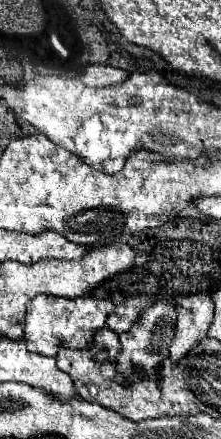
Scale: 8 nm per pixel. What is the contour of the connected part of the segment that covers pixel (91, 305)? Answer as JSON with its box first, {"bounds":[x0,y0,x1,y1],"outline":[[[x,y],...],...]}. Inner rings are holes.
{"bounds":[25,295,115,357],"outline":[[[37,295],[25,313],[25,343],[29,351],[41,353],[45,357],[55,357],[57,347],[69,349],[89,349],[95,333],[105,325],[107,317],[115,311],[115,305],[109,299],[97,297],[75,297],[63,299],[53,295]]]}

